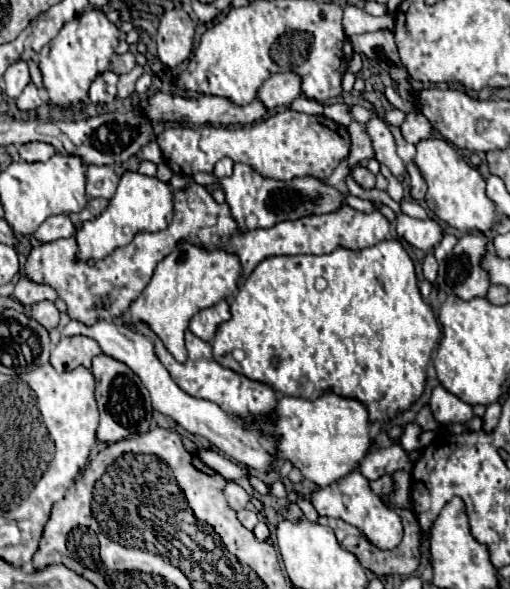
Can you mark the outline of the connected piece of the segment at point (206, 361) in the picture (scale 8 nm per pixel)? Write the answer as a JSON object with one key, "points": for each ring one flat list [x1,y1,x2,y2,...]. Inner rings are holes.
{"points":[[139,323,135,325,137,331,141,331,145,337,151,337,155,339,155,351,161,359,161,363,167,367,167,371,171,373,173,381,185,391,189,393,191,397,199,397,199,399,207,399,207,401,213,401,217,403,225,413,229,415,237,415,241,419,251,419,251,417,269,417,269,413,273,411,275,403,277,403,277,397,275,397,275,391,269,387,269,385,263,385,263,383,257,383,257,381,251,381,247,379,245,375,239,375,231,369,225,369,221,367,215,359,213,359,213,349,207,341,195,337,191,331,185,333,185,345,187,345,187,351,189,351,189,357,185,363,177,363,169,353,165,353,165,347,163,343,153,335,153,331,145,325,145,323]]}

